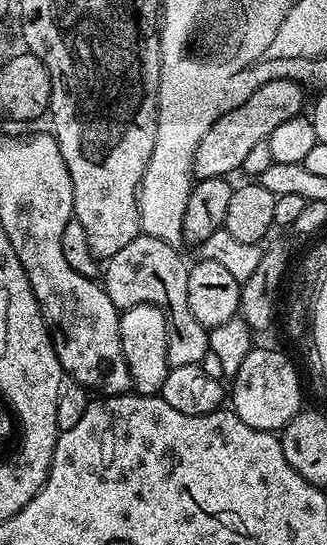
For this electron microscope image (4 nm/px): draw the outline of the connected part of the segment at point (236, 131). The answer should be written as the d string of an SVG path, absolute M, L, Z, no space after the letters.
M273 79L269 83L262 85L245 103L233 107L221 119L205 131L205 139L197 143L195 160L193 162L193 173L196 178L204 177L224 177L231 175L231 172L242 170L245 163L245 155L249 155L252 147L257 147L257 143L266 141L269 135L273 135L273 130L288 119L300 116L303 109L304 86L297 81L285 79Z

